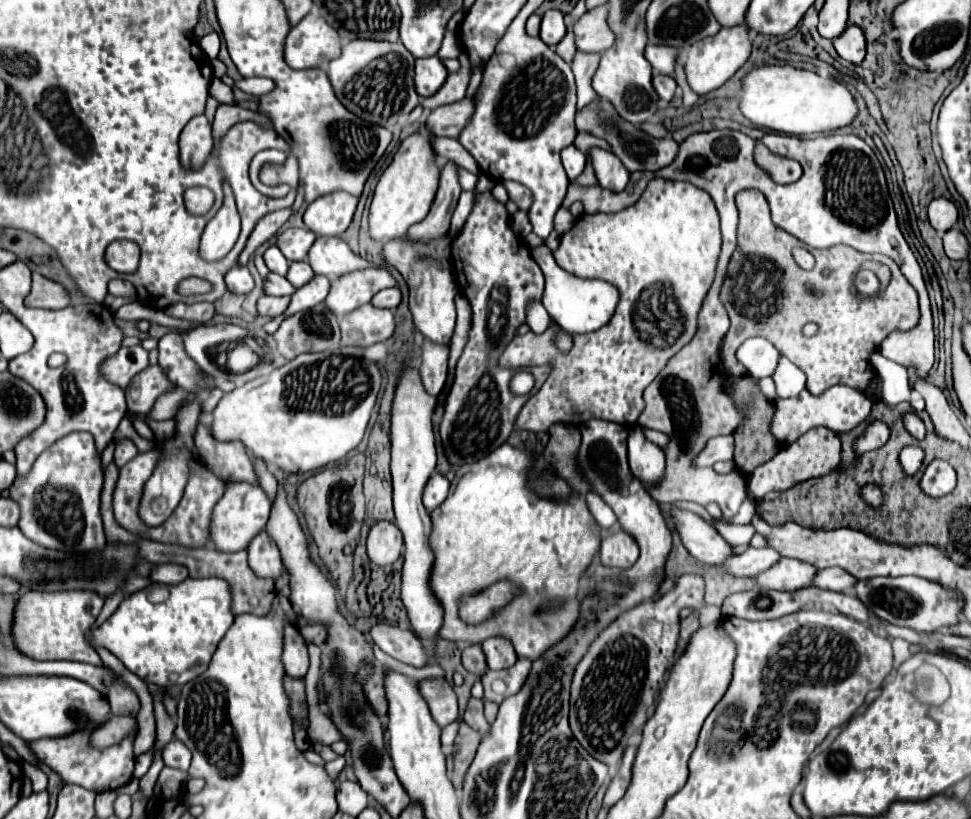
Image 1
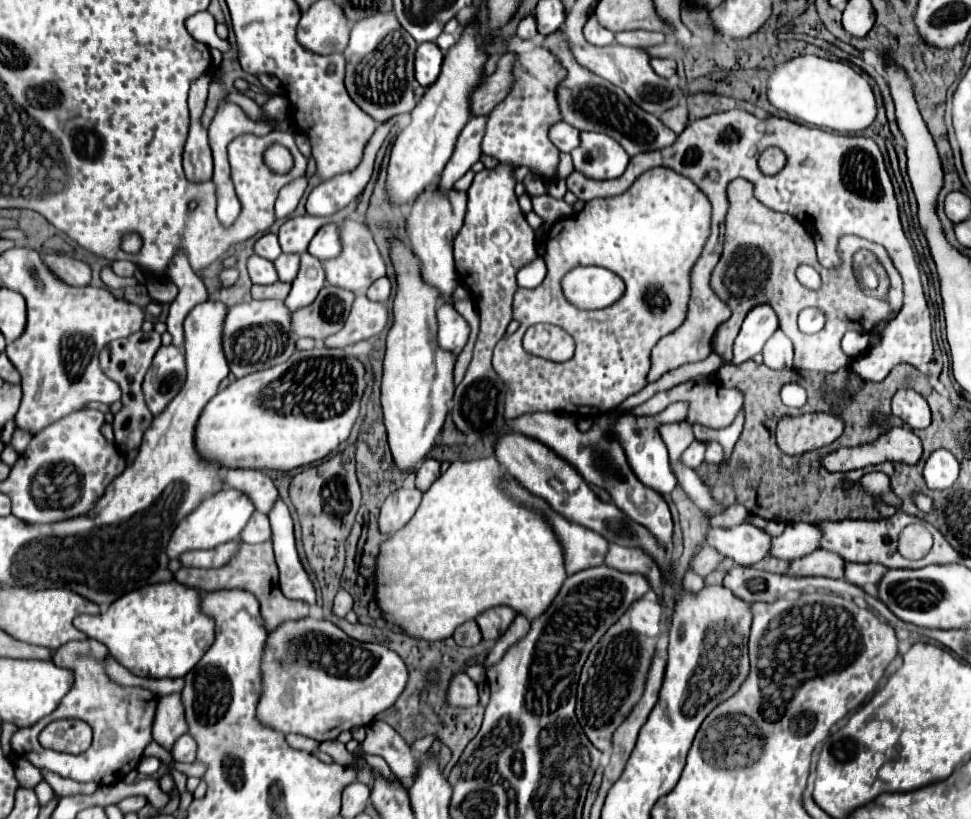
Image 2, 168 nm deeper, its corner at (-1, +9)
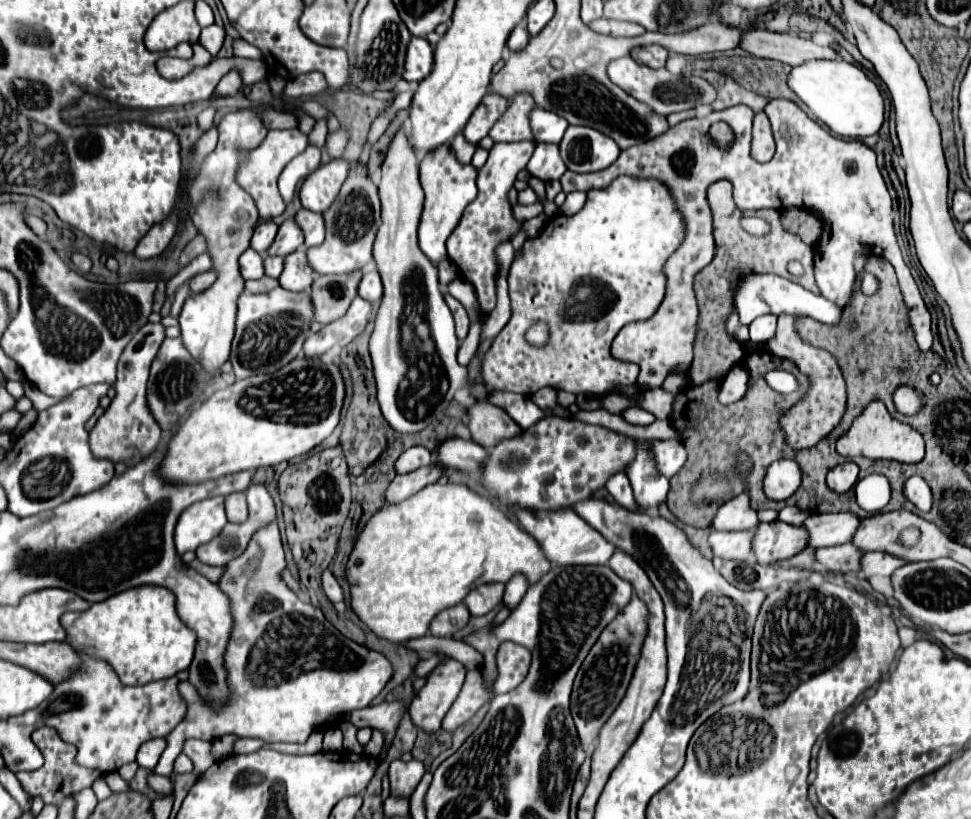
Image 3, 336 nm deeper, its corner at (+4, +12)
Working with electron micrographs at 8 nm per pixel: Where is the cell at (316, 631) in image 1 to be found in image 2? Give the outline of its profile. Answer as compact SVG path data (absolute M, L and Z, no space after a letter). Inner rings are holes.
M339 589L337 593L337 599L335 599L335 605L333 605L333 611L337 617L345 617L353 607L353 599L351 595L345 591L345 589Z

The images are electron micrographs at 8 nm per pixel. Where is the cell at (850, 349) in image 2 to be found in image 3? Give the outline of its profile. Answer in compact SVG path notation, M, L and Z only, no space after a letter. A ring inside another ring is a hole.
M752 274L752 276L744 276L740 280L740 286L736 290L736 312L730 316L728 320L728 332L734 334L738 328L738 316L740 316L740 326L750 326L752 320L756 320L758 316L764 314L780 314L780 312L792 312L792 314L806 314L818 322L824 324L840 324L842 318L842 308L838 308L834 302L826 300L824 296L816 296L812 292L808 292L806 288L802 288L800 284L794 284L786 278L774 276L774 274Z

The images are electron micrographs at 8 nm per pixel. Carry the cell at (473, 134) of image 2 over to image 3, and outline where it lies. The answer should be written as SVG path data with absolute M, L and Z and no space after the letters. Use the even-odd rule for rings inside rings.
M486 94L464 128L466 142L470 142L472 146L478 146L478 142L488 134L488 130L494 126L494 122L504 114L504 110L508 108L508 102L510 102L508 98L502 98L496 94Z

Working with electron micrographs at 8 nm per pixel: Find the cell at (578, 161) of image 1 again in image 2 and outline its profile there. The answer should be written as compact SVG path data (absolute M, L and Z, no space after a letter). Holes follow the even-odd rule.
M559 121L555 125L551 125L549 129L549 139L553 141L553 145L563 151L563 153L569 153L573 151L573 147L577 147L579 143L579 131L571 125L567 125L565 121Z

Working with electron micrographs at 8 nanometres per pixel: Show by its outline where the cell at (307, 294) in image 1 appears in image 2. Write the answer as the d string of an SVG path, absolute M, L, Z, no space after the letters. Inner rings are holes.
M303 253L299 273L291 283L291 291L285 299L285 305L291 311L307 307L309 303L315 301L323 283L325 283L325 271L323 271L321 261L309 253Z

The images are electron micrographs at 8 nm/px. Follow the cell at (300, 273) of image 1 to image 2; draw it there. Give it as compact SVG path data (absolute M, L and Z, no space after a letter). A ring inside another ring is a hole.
M279 255L275 261L273 261L275 269L277 269L277 275L279 275L279 281L287 281L291 283L291 279L297 275L297 267L299 267L299 255Z

